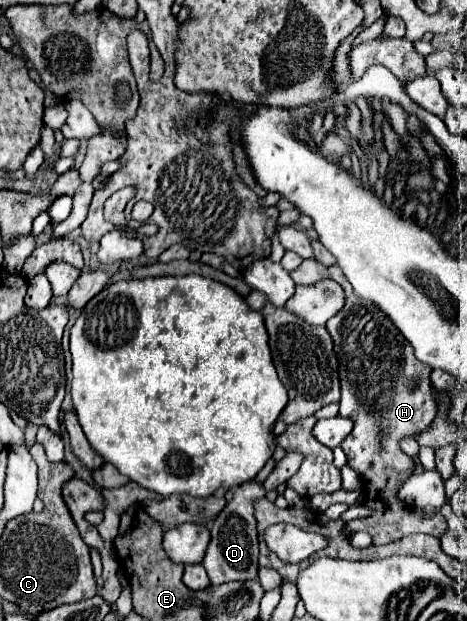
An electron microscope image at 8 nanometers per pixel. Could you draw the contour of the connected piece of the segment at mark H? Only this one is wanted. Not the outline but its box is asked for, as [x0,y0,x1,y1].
[290,259,448,545]

